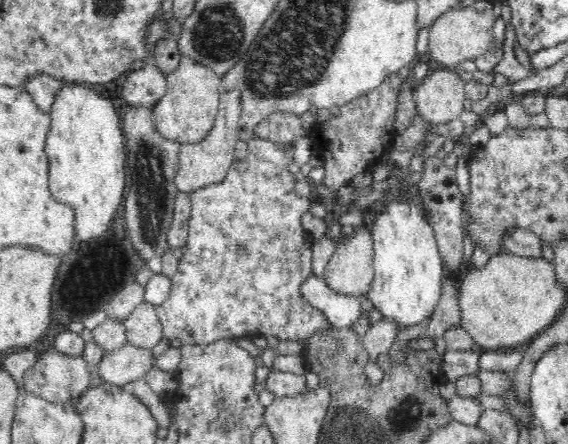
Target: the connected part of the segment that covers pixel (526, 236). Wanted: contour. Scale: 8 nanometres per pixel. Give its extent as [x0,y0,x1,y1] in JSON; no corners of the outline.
[499,227,540,255]

